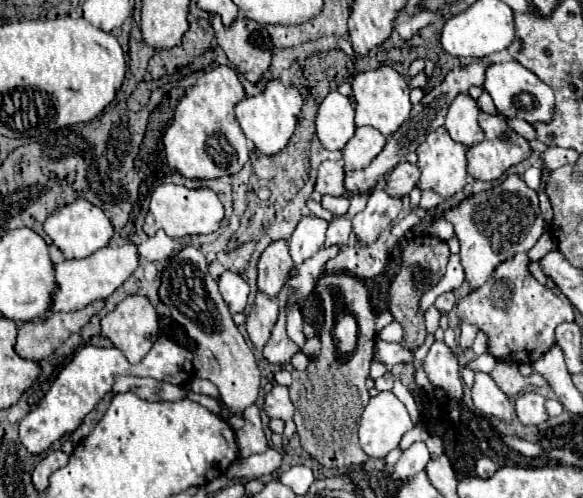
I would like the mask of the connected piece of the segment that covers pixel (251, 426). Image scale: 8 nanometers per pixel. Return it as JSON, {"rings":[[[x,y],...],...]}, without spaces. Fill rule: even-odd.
{"rings":[[[246,408],[244,410],[244,420],[246,424],[236,432],[236,442],[238,442],[238,460],[244,460],[252,454],[262,454],[268,450],[268,440],[262,432],[260,424],[260,414],[258,408]]]}

